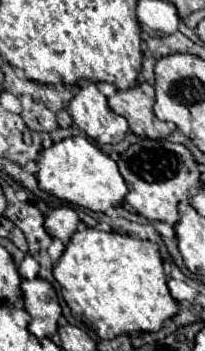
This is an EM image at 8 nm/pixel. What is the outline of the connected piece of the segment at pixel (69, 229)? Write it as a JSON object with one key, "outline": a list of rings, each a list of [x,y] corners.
{"outline":[[[59,207],[59,209],[53,209],[45,215],[45,229],[51,237],[57,237],[61,239],[63,243],[69,241],[69,237],[75,233],[77,229],[77,223],[79,223],[79,217],[77,213],[71,209],[71,207]]]}

